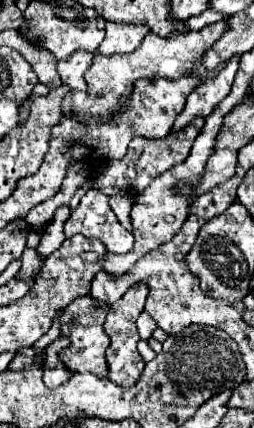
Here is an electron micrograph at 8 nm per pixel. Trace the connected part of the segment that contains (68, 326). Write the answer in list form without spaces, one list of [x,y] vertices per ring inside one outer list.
[[[80,296],[72,304],[64,308],[62,314],[62,336],[68,336],[72,344],[60,354],[60,360],[64,362],[66,370],[70,372],[90,372],[98,378],[106,378],[108,364],[106,364],[106,350],[110,344],[108,334],[104,332],[104,322],[108,313],[108,305],[94,300],[92,296]]]

